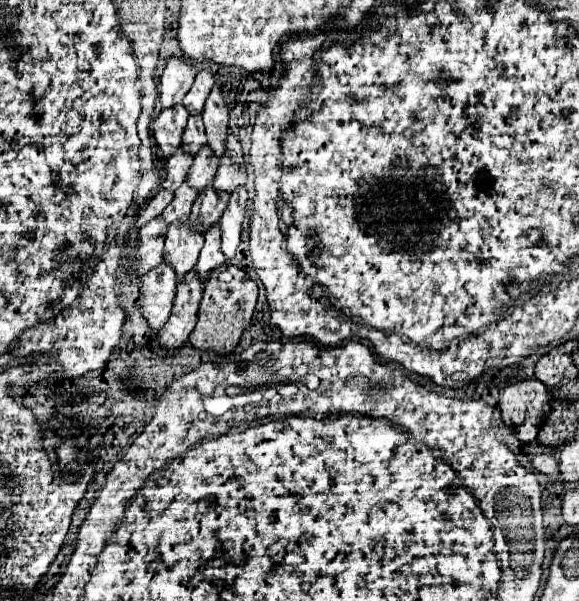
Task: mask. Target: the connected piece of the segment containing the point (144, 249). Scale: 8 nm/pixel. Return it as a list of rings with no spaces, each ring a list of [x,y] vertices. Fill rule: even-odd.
[[[156,216],[152,222],[144,224],[140,228],[138,236],[138,258],[134,258],[134,272],[146,274],[148,270],[162,264],[162,250],[164,250],[164,238],[168,232],[168,224],[162,216]]]

